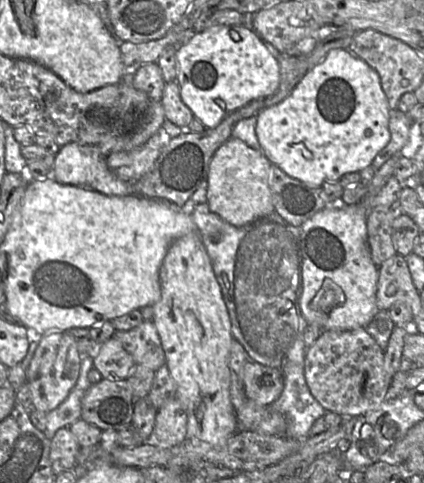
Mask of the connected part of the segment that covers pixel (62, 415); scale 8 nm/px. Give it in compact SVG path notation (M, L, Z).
M83 356L78 380L67 398L54 410L46 413L47 424L45 435L52 439L55 433L81 418L81 402L84 394L91 386L88 372L94 367L91 356Z

